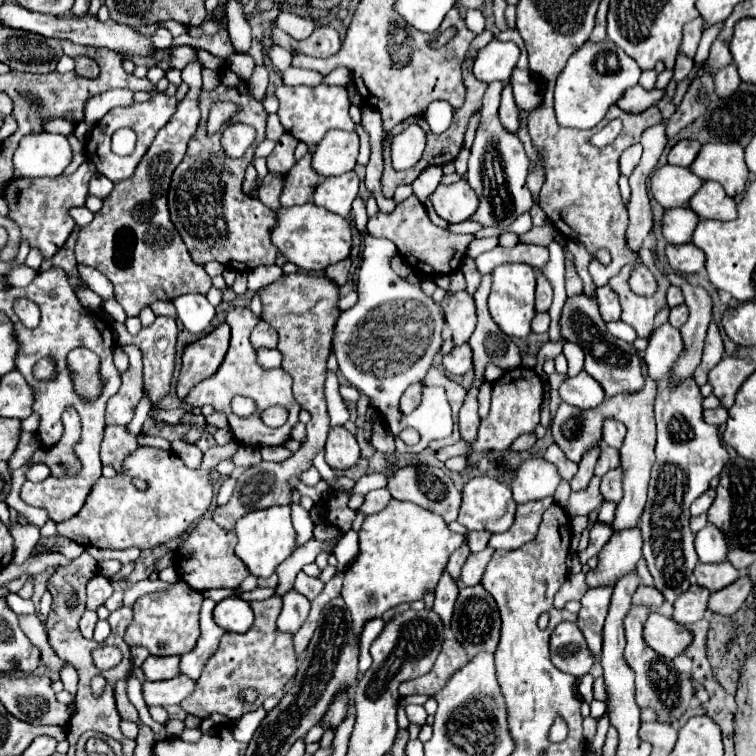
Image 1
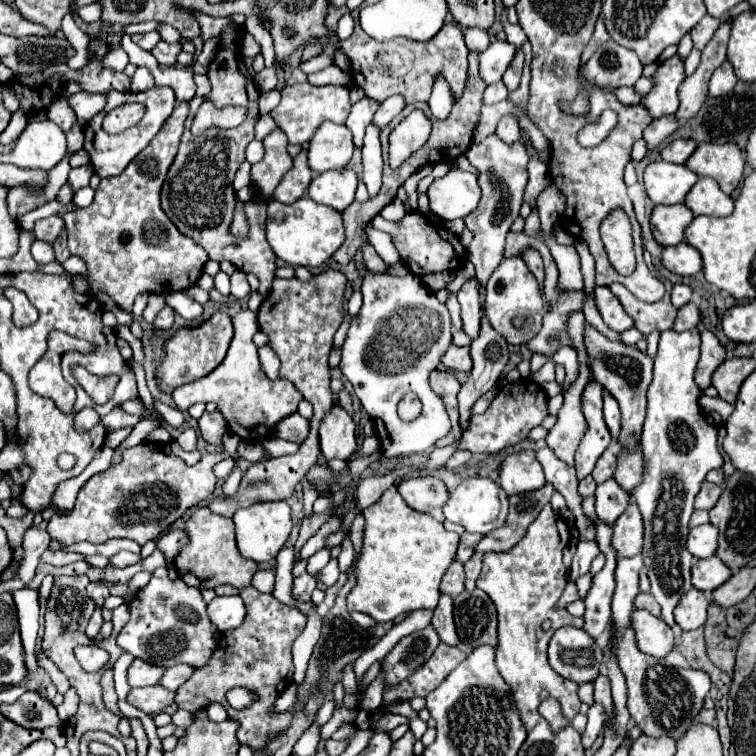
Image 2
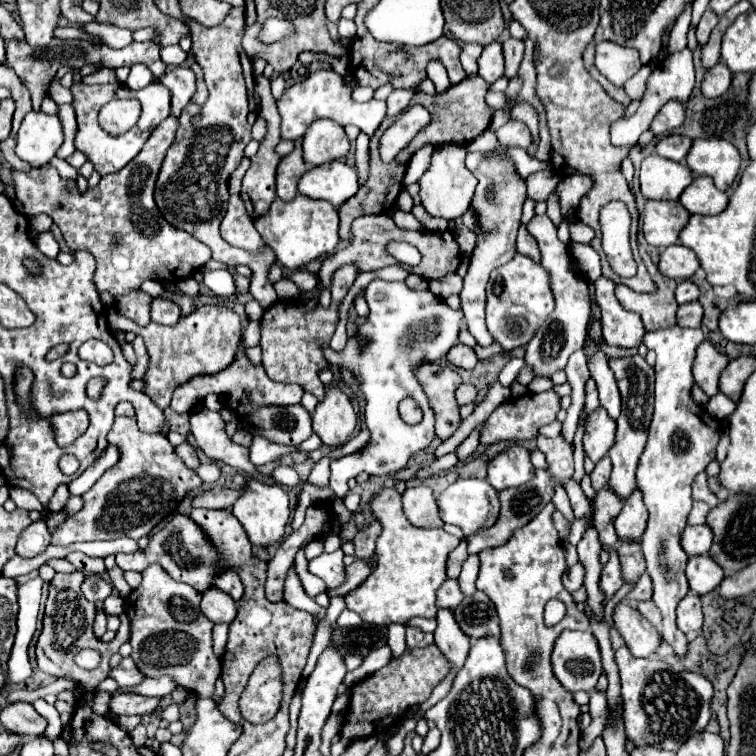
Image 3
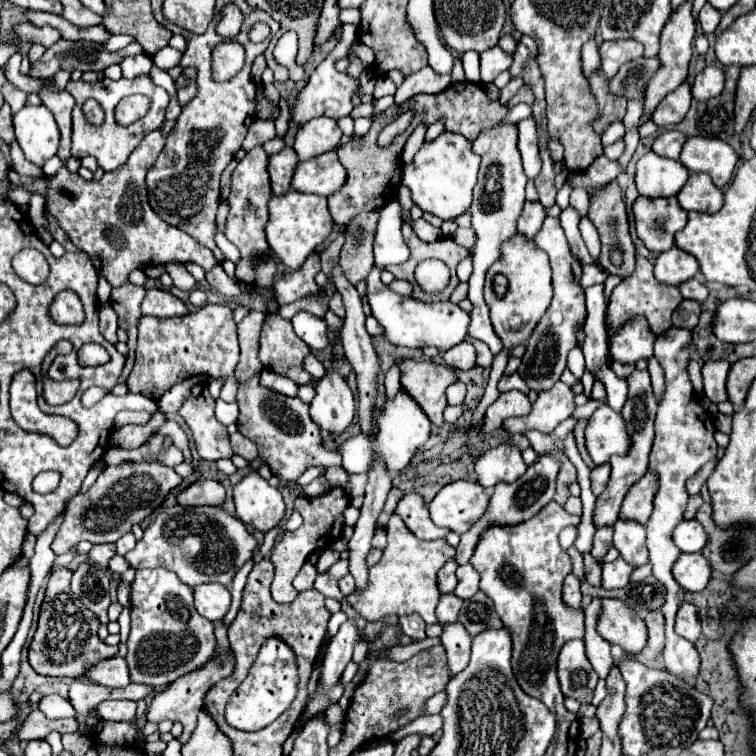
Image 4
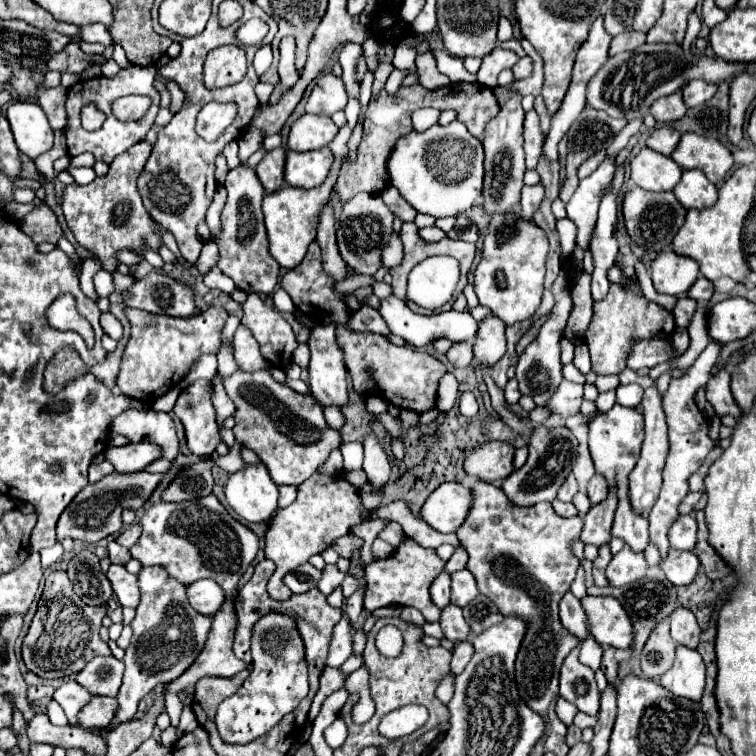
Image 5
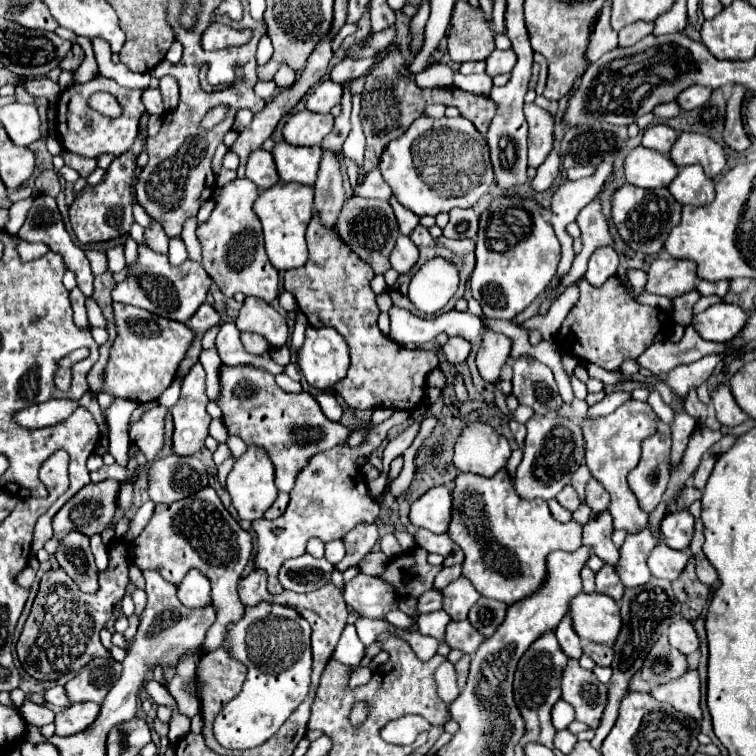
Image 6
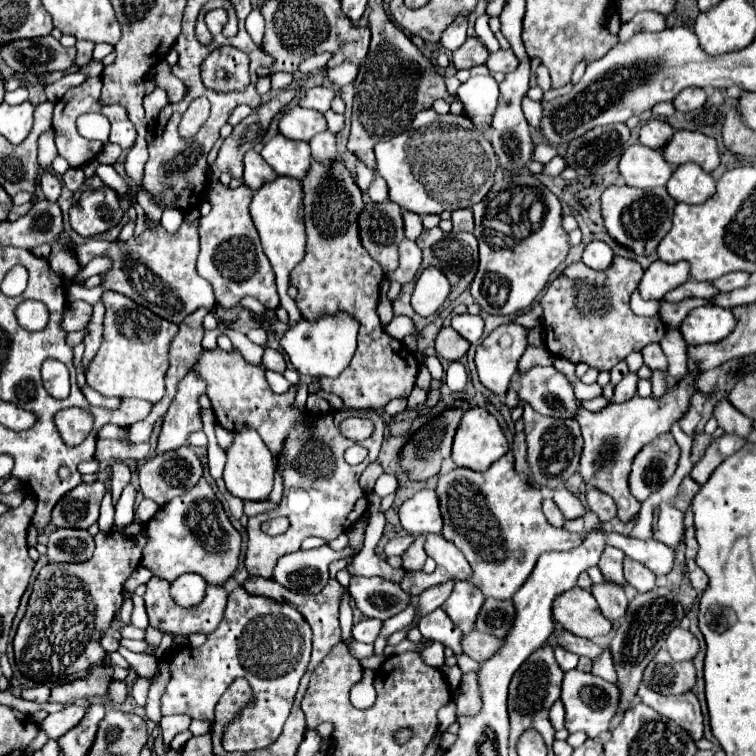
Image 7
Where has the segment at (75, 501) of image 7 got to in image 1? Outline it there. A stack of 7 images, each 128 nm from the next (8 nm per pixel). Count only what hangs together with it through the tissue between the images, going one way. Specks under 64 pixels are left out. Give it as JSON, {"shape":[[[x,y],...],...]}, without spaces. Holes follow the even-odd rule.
{"shape":[[[122,346],[130,358],[130,370],[122,374],[122,386],[116,396],[108,400],[106,424],[128,424],[134,416],[134,408],[140,402],[142,392],[142,356],[136,346]],[[230,440],[224,446],[212,446],[204,454],[202,466],[190,470],[170,450],[136,448],[136,452],[126,456],[124,472],[116,474],[114,478],[102,476],[96,480],[96,484],[92,484],[82,510],[70,520],[56,524],[58,534],[78,544],[90,544],[102,550],[122,550],[128,546],[146,550],[178,538],[208,510],[214,496],[214,482],[210,480],[210,472],[218,466],[218,462],[230,460],[236,450],[236,440]],[[136,478],[144,480],[148,488],[138,490],[132,484]]]}

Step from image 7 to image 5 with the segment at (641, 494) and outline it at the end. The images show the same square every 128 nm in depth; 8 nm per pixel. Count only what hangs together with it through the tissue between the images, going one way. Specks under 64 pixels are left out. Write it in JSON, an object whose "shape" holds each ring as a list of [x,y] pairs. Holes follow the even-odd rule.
{"shape":[[[656,386],[648,388],[644,392],[644,400],[640,404],[644,414],[645,438],[641,447],[640,460],[636,468],[630,472],[630,502],[636,514],[648,518],[652,504],[656,502],[656,496],[660,494],[662,487],[662,470],[668,454],[668,428],[666,416],[662,407],[662,398],[656,392]]]}

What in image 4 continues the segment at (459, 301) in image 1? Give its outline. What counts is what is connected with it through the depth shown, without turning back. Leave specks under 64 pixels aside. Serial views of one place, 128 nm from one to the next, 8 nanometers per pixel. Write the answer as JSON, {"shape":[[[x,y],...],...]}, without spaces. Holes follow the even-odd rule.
{"shape":[[[494,124],[492,128],[480,132],[480,136],[474,140],[474,152],[482,156],[480,172],[478,172],[478,184],[474,188],[474,200],[472,200],[472,228],[476,232],[476,246],[472,250],[474,260],[474,272],[468,282],[468,300],[474,304],[474,310],[470,312],[472,322],[468,328],[468,334],[480,342],[484,342],[494,356],[502,352],[500,338],[496,336],[488,306],[482,298],[482,286],[484,286],[484,274],[486,270],[500,258],[500,246],[504,240],[508,240],[512,234],[516,234],[516,220],[522,212],[524,204],[524,186],[526,186],[526,174],[522,170],[520,150],[518,150],[518,132],[516,124]]]}

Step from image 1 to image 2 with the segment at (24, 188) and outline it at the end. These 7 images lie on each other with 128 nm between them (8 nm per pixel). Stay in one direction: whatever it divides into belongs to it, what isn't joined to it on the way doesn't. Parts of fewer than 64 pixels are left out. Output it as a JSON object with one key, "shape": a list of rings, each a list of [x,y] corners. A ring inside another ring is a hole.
{"shape":[[[84,164],[84,166],[78,166],[78,168],[72,168],[70,174],[68,174],[68,182],[72,184],[72,190],[78,190],[78,188],[88,186],[92,174],[94,174],[94,170],[92,170],[90,164]],[[51,216],[44,218],[44,220],[38,220],[36,226],[34,226],[34,232],[36,232],[36,238],[38,240],[44,240],[44,242],[54,242],[60,232],[64,228],[64,222],[60,220],[60,217]]]}

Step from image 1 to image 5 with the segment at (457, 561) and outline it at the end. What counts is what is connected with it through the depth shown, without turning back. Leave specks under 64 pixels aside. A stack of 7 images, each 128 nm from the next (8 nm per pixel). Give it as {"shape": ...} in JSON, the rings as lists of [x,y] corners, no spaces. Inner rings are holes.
{"shape":[[[446,606],[442,610],[442,616],[440,616],[440,624],[442,624],[442,632],[448,640],[452,642],[460,642],[460,640],[468,640],[470,642],[470,636],[472,636],[472,630],[468,628],[464,616],[462,616],[462,608],[460,606]]]}

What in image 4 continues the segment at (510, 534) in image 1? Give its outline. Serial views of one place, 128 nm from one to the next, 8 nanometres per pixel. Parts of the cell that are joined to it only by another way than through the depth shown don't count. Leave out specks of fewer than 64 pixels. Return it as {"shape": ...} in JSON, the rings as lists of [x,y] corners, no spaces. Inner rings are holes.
{"shape":[[[544,454],[544,456],[538,456],[538,460],[534,464],[528,466],[528,470],[524,472],[524,476],[520,476],[520,480],[516,480],[512,484],[496,484],[494,494],[490,498],[488,512],[468,532],[464,532],[460,536],[460,544],[456,548],[454,560],[460,566],[468,564],[470,556],[474,554],[474,546],[478,542],[478,536],[480,536],[480,532],[484,528],[488,528],[488,524],[520,524],[520,522],[532,518],[542,506],[546,506],[552,500],[554,490],[556,490],[556,476],[558,476],[558,472],[560,472],[560,460],[550,456],[550,454]]]}

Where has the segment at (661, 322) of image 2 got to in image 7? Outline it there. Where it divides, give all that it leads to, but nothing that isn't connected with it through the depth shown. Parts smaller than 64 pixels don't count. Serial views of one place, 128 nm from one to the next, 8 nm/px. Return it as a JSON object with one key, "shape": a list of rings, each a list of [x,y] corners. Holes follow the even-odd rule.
{"shape":[[[614,256],[612,264],[606,272],[596,272],[588,268],[584,262],[574,262],[566,266],[566,270],[546,288],[540,306],[544,310],[544,332],[546,332],[546,346],[554,356],[564,356],[574,364],[586,362],[598,370],[612,370],[614,364],[624,360],[630,352],[640,352],[650,342],[658,342],[662,338],[662,324],[658,318],[642,318],[630,310],[630,296],[638,288],[642,278],[642,266],[632,258]]]}

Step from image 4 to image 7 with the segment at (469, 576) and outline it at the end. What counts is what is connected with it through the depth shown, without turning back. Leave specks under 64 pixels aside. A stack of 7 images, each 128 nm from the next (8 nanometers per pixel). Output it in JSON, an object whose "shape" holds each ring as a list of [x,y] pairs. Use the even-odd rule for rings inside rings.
{"shape":[[[456,582],[441,608],[464,634],[474,630],[476,616],[484,604],[482,592],[472,582]]]}

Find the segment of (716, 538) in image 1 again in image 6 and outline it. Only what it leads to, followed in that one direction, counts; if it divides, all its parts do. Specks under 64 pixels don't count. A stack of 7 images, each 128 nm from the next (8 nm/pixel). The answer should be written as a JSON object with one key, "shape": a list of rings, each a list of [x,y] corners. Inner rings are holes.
{"shape":[[[670,510],[660,524],[662,542],[674,550],[688,548],[694,532],[694,518],[688,510]]]}

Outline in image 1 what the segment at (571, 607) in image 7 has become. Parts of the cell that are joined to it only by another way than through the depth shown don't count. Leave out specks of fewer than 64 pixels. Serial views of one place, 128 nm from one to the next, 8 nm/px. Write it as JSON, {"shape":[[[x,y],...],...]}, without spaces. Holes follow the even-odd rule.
{"shape":[[[650,612],[644,624],[644,642],[652,646],[656,654],[664,658],[674,658],[692,642],[692,634],[672,618]]]}

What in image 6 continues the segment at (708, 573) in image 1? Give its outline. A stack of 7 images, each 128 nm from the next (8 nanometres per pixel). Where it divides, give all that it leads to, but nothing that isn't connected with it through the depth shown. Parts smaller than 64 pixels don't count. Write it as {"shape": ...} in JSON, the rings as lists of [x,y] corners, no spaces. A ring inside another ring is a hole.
{"shape":[[[658,544],[650,554],[648,554],[648,568],[652,576],[656,578],[666,578],[674,580],[680,576],[688,562],[688,552],[682,550],[672,550],[666,544]]]}

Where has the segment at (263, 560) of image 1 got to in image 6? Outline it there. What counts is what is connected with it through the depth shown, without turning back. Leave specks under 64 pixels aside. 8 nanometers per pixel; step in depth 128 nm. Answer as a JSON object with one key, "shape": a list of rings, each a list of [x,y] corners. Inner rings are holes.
{"shape":[[[250,444],[248,450],[234,460],[234,468],[226,480],[226,490],[230,492],[232,504],[238,510],[238,516],[242,520],[252,522],[256,518],[262,518],[262,514],[272,506],[272,502],[278,496],[278,490],[274,486],[272,460],[268,460],[268,454],[264,452],[264,448],[256,448],[254,444]]]}

